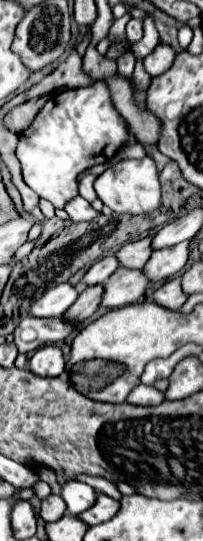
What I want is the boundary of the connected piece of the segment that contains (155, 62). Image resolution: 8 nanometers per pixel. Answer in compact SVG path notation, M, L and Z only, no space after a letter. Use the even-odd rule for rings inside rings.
M161 44L155 48L155 52L143 58L143 66L149 76L157 76L159 72L165 72L173 64L173 58L175 58L175 50L167 44Z

